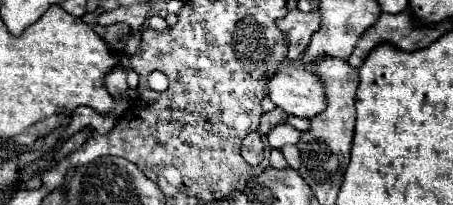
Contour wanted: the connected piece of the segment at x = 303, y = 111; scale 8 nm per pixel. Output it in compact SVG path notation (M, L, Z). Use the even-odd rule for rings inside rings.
M286 67L268 81L268 97L288 115L312 119L326 109L324 83L302 67Z

